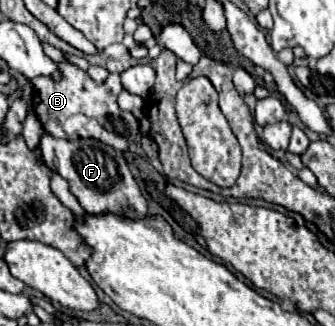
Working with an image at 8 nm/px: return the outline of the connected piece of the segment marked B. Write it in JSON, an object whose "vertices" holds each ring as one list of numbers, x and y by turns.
{"vertices":[[58,63,58,67,60,67,60,79,52,79,44,75,32,79,34,113,38,115,42,127,54,137,62,137,62,139,74,139,74,135,92,137,114,147,116,151,126,151,140,135,140,125,130,111,122,111,118,107,118,95,124,91,120,83,120,75,110,73,108,79,102,85,98,85,88,77,86,71,70,63]]}

